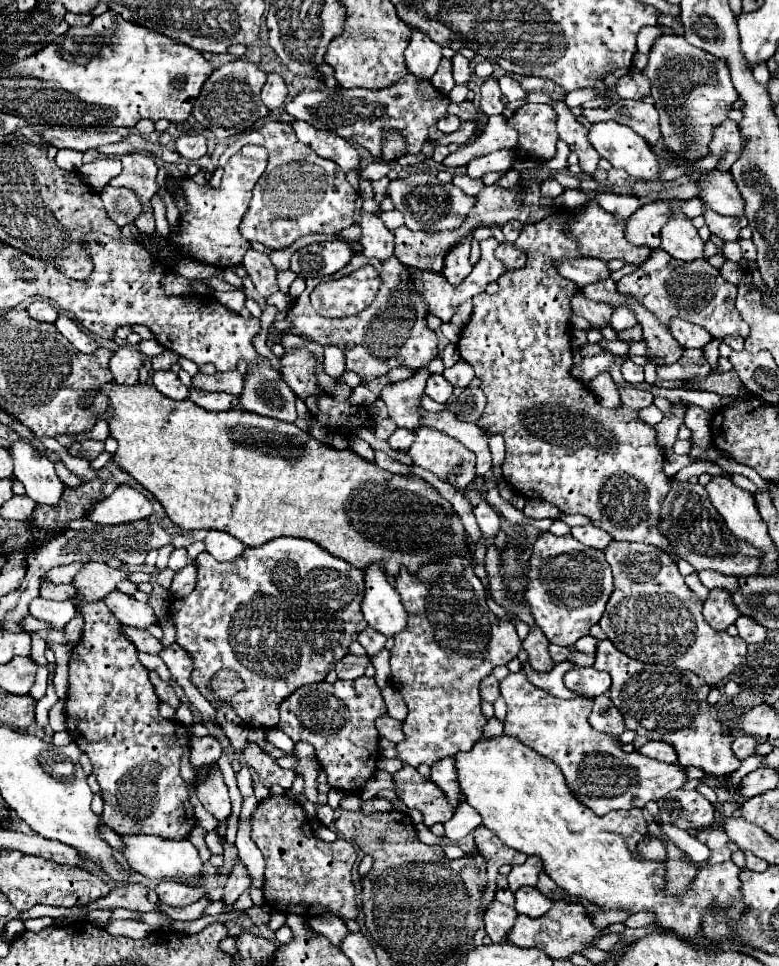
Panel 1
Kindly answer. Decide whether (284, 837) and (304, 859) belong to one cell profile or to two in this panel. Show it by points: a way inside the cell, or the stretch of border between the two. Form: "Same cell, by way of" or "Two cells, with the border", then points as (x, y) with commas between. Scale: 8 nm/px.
Same cell, by way of (295, 847)

